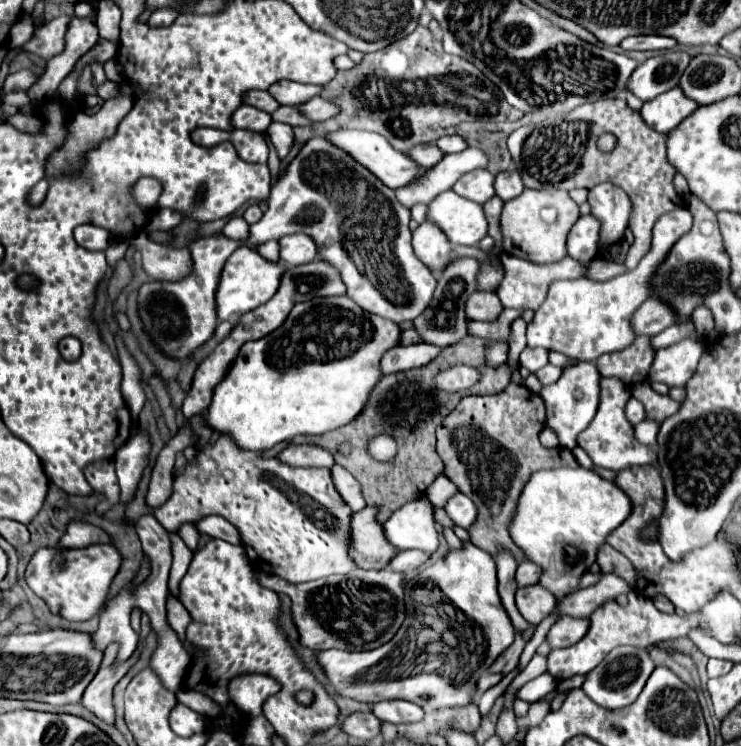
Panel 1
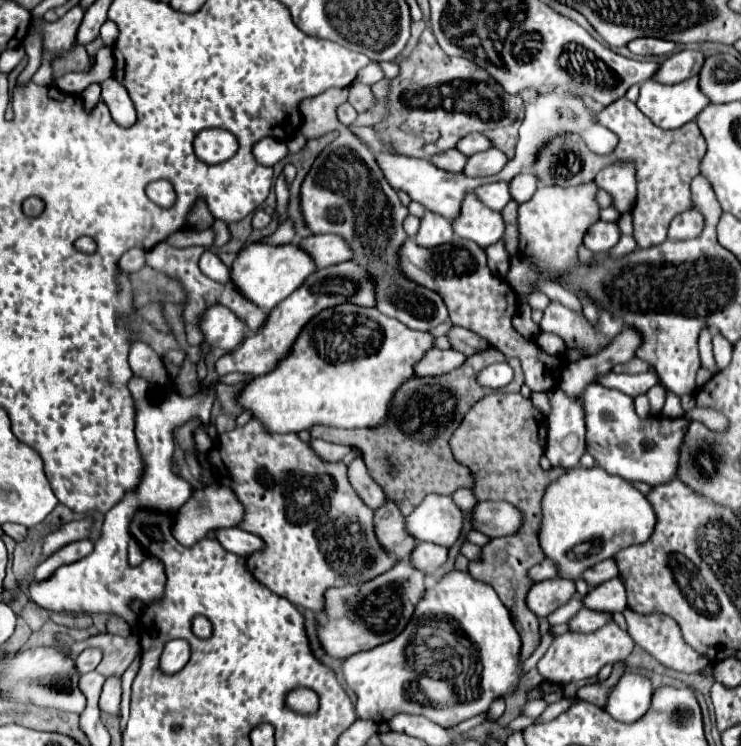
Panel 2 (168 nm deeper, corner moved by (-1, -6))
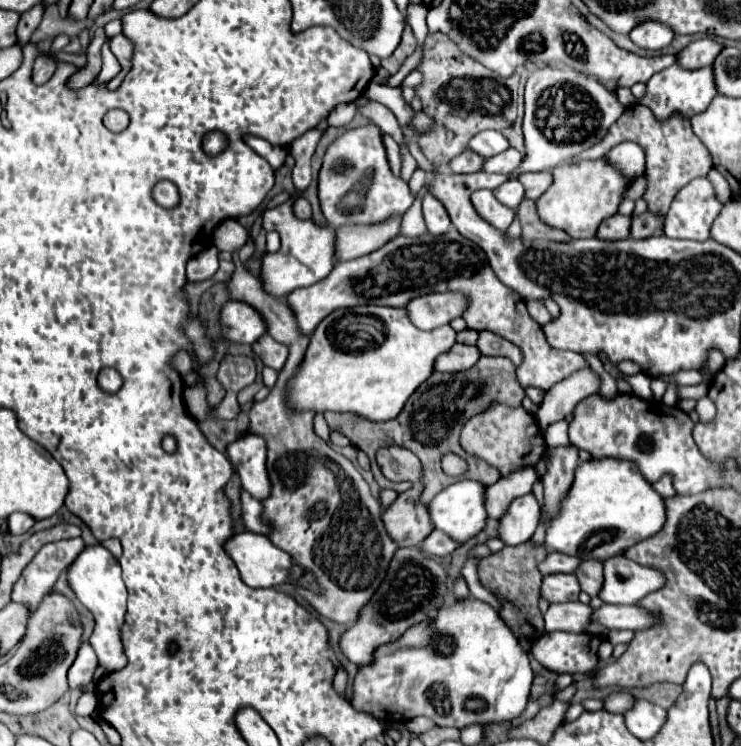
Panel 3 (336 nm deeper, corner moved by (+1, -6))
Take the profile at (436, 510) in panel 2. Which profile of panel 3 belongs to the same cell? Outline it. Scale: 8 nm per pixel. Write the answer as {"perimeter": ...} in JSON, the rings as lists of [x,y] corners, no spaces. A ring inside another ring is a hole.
{"perimeter":[[[459,481],[447,489],[443,489],[431,503],[429,503],[429,515],[431,515],[431,523],[435,529],[441,529],[443,533],[447,533],[453,541],[467,541],[471,537],[475,537],[483,525],[485,525],[485,505],[483,505],[483,485],[475,483],[475,481]]]}

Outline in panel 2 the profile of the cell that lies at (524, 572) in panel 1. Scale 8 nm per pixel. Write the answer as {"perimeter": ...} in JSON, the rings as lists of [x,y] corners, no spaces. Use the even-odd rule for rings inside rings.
{"perimeter":[[[545,559],[543,563],[535,565],[533,569],[529,569],[529,577],[537,583],[537,581],[545,581],[545,579],[551,579],[551,577],[557,577],[557,565],[551,561],[551,559]]]}

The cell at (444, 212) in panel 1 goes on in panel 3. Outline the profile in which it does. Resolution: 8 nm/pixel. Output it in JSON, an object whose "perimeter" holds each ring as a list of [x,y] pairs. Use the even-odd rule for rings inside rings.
{"perimeter":[[[479,189],[471,195],[471,203],[475,207],[475,211],[489,223],[493,225],[495,229],[499,231],[507,231],[507,227],[511,225],[513,217],[515,217],[515,211],[501,205],[493,193],[489,189]]]}

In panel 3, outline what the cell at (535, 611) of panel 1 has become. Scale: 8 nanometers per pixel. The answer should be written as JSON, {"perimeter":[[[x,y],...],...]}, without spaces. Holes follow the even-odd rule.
{"perimeter":[[[555,573],[555,575],[545,575],[543,585],[541,585],[541,597],[547,603],[565,603],[565,601],[577,601],[579,595],[579,583],[575,575],[565,575],[565,573]]]}

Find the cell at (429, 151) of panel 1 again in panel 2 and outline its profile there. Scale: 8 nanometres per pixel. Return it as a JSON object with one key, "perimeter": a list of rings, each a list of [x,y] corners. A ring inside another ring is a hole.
{"perimeter":[[[451,149],[449,153],[441,153],[437,157],[431,159],[433,165],[445,169],[445,171],[453,171],[453,173],[461,173],[465,163],[467,163],[467,157],[463,153],[459,153],[457,149]]]}

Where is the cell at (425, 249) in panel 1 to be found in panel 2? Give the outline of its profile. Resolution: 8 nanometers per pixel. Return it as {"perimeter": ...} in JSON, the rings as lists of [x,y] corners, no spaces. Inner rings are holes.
{"perimeter":[[[425,211],[425,215],[421,217],[419,233],[415,235],[415,243],[421,247],[437,247],[447,243],[451,237],[453,237],[451,223],[437,213]]]}

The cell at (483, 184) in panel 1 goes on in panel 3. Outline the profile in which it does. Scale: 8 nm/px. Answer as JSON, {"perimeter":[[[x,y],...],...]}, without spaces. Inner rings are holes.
{"perimeter":[[[509,179],[497,189],[493,189],[497,201],[503,201],[503,205],[515,209],[523,201],[523,185],[517,179]]]}

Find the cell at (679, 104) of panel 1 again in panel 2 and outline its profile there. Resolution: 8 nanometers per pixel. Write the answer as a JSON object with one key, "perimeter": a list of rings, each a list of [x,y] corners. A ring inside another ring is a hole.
{"perimeter":[[[689,77],[687,81],[675,83],[675,85],[661,85],[655,79],[649,79],[641,85],[641,95],[637,99],[637,107],[661,129],[679,129],[685,123],[693,121],[711,101],[701,93],[699,89],[699,77]]]}

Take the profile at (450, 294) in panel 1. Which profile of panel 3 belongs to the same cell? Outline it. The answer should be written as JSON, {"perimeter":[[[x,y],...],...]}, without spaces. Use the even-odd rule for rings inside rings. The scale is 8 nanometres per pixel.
{"perimeter":[[[481,331],[479,333],[479,339],[477,339],[477,347],[483,355],[503,355],[503,357],[509,357],[515,365],[521,363],[521,351],[519,347],[515,347],[513,343],[509,343],[507,339],[495,335],[495,333],[489,333],[489,331]]]}

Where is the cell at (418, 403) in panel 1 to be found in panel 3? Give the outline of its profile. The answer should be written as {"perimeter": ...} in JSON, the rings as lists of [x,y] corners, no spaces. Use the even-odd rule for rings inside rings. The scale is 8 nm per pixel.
{"perimeter":[[[481,357],[477,361],[477,365],[473,365],[469,371],[433,373],[407,399],[403,413],[399,413],[399,417],[395,417],[391,421],[373,423],[373,421],[357,417],[353,413],[329,413],[329,411],[325,413],[325,421],[331,431],[343,431],[343,435],[351,441],[351,445],[355,445],[357,449],[367,453],[367,457],[371,459],[371,471],[375,475],[375,481],[383,489],[395,489],[397,493],[401,493],[401,491],[411,489],[413,483],[393,483],[393,481],[385,479],[375,463],[375,451],[381,447],[387,447],[387,445],[401,445],[401,447],[413,451],[421,459],[421,465],[423,465],[421,501],[423,501],[423,505],[429,505],[437,493],[441,493],[445,487],[453,485],[455,481],[471,479],[471,481],[479,481],[485,487],[499,481],[499,471],[495,467],[491,467],[489,463],[485,463],[479,457],[463,453],[463,449],[459,445],[459,431],[465,425],[465,421],[469,421],[473,415],[485,411],[491,401],[497,399],[507,405],[521,405],[523,397],[525,397],[525,391],[517,383],[515,365],[511,359],[507,359],[507,357]],[[445,453],[455,453],[467,461],[467,471],[461,477],[449,477],[443,473],[441,457]]]}

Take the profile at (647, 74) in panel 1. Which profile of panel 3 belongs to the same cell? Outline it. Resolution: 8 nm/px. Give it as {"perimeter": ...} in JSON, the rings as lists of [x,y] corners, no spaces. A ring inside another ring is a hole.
{"perimeter":[[[711,39],[693,41],[675,55],[677,65],[683,65],[683,69],[701,69],[703,65],[711,65],[711,61],[721,53],[721,49],[723,47]]]}

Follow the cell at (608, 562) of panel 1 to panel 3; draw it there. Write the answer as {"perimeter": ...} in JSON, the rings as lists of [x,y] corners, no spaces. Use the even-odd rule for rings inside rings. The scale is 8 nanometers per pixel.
{"perimeter":[[[581,561],[579,569],[575,571],[581,589],[589,597],[597,597],[603,587],[603,563],[599,561]]]}

